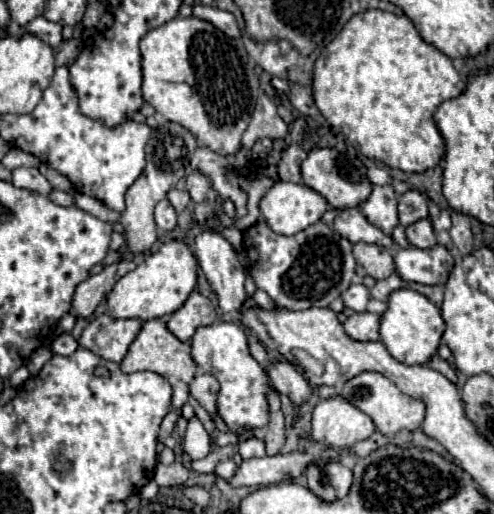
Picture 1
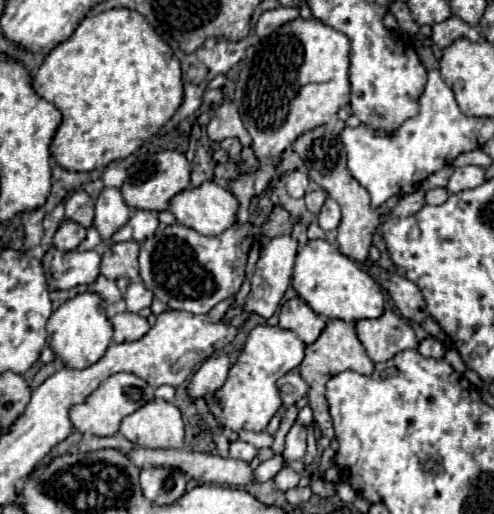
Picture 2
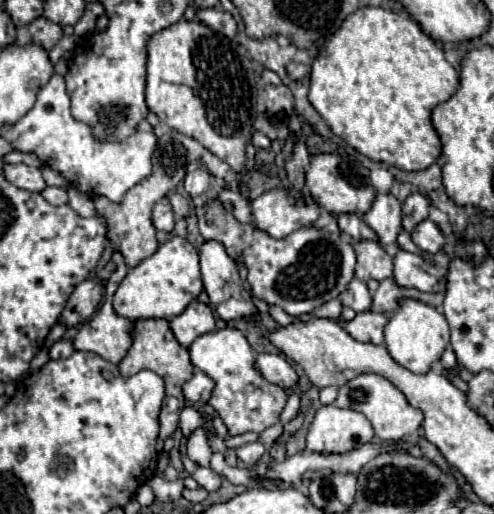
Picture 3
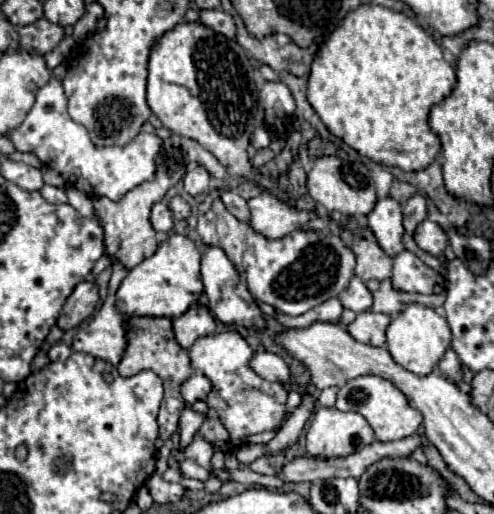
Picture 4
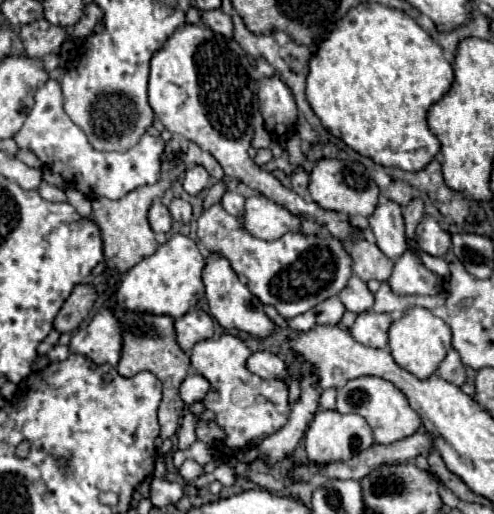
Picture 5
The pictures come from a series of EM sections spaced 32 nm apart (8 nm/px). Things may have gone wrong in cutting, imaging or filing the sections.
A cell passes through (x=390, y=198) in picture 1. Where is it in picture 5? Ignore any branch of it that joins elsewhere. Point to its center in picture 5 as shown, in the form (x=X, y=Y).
(x=388, y=223)

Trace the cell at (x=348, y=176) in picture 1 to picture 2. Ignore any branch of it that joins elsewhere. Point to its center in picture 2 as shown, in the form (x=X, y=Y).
(x=150, y=185)

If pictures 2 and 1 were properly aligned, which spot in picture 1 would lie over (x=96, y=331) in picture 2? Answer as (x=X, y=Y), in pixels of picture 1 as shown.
(x=397, y=331)

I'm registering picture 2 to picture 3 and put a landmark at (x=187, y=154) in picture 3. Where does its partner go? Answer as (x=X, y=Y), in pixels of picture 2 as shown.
(x=306, y=154)

